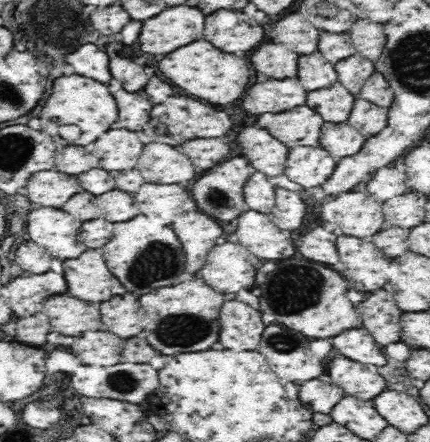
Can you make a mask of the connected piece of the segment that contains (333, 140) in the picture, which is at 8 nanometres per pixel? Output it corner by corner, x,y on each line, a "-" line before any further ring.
346,121
339,124
324,122
319,146
339,160
356,154
362,148
364,141
365,137

